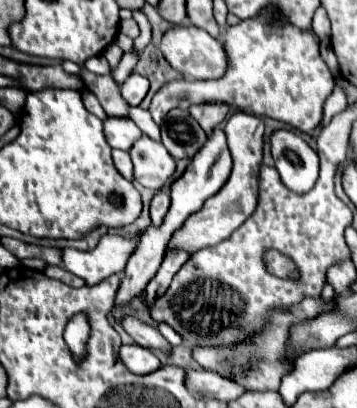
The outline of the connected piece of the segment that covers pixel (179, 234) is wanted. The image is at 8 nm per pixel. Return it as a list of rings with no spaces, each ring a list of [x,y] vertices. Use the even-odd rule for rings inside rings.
[[[237,112],[227,120],[225,134],[229,140],[231,156],[233,156],[233,172],[231,172],[229,180],[225,182],[225,186],[215,196],[211,196],[197,214],[189,216],[189,220],[183,224],[183,228],[179,228],[173,234],[169,248],[175,246],[179,250],[187,250],[189,254],[195,254],[201,248],[219,244],[221,240],[229,238],[257,208],[259,166],[261,166],[261,158],[263,158],[263,120],[253,114]]]

